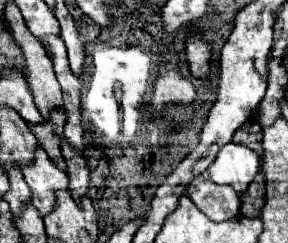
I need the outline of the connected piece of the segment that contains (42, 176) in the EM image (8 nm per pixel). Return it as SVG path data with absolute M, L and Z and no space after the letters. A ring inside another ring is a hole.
M41 146L33 152L33 162L19 166L25 182L31 188L31 202L41 216L49 214L51 204L55 202L55 190L67 188L67 174L55 166L53 160L45 154Z

